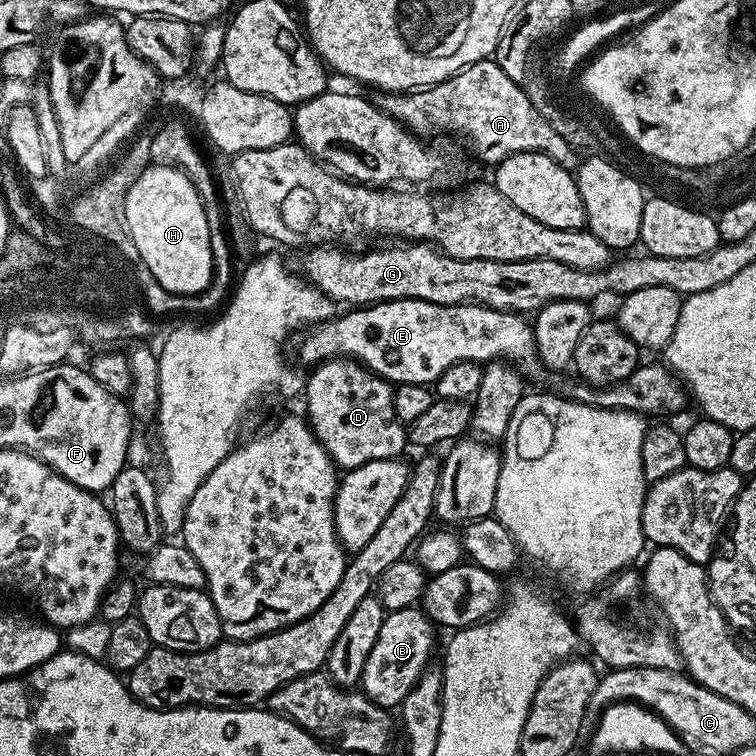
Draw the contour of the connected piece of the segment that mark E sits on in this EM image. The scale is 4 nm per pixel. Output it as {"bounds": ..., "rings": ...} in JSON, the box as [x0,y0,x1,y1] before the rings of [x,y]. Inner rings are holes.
{"bounds":[300,300,546,386],"rings":[[[386,300],[382,304],[374,304],[371,306],[360,306],[355,310],[348,310],[343,314],[337,314],[330,320],[323,320],[321,324],[313,324],[303,333],[304,336],[300,340],[300,360],[304,364],[310,364],[309,366],[317,366],[326,360],[332,360],[336,357],[347,357],[357,360],[359,364],[364,365],[365,368],[369,368],[371,372],[375,372],[377,376],[381,376],[383,380],[391,382],[393,385],[397,384],[426,384],[429,386],[435,385],[436,380],[446,370],[450,370],[452,364],[458,362],[474,362],[481,366],[489,362],[504,361],[512,365],[521,377],[527,378],[529,381],[536,380],[540,375],[546,372],[545,366],[540,361],[540,355],[536,352],[536,334],[531,323],[528,324],[523,315],[518,312],[503,312],[497,308],[486,308],[483,304],[435,304],[434,302],[426,302],[425,300]]]}

